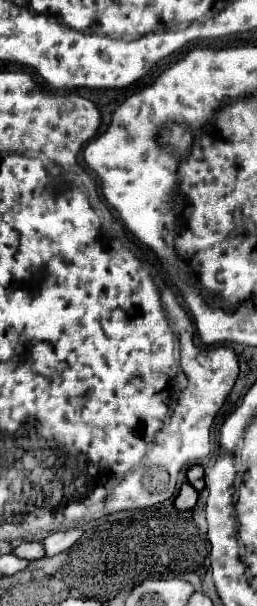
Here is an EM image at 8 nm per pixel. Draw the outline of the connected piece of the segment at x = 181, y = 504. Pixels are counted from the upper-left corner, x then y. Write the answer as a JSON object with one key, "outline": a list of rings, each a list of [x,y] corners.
{"outline":[[[184,484],[180,488],[180,494],[176,496],[176,502],[174,504],[176,504],[178,510],[190,510],[190,508],[194,508],[196,500],[198,500],[198,492],[190,484]]]}

